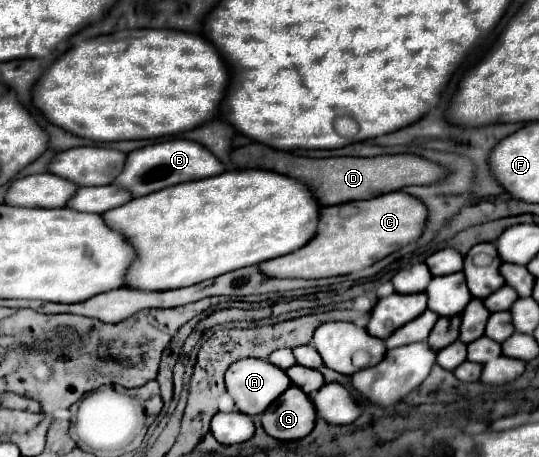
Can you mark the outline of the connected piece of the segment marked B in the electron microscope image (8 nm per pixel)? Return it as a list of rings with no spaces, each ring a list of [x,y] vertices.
[[[174,138],[174,140],[164,140],[158,144],[150,144],[150,146],[132,150],[128,154],[128,162],[124,164],[124,170],[116,176],[116,182],[112,182],[112,184],[128,190],[136,198],[136,196],[146,196],[156,190],[174,186],[174,184],[218,176],[224,170],[226,170],[226,166],[202,144],[192,142],[192,140]]]

